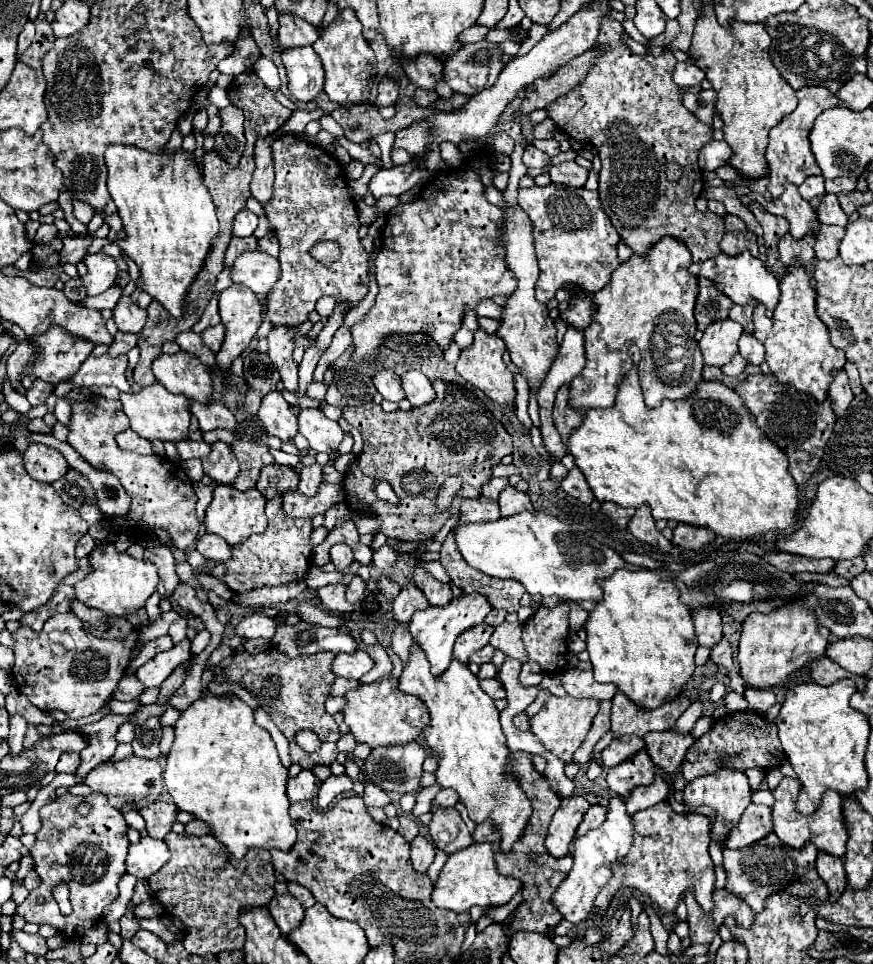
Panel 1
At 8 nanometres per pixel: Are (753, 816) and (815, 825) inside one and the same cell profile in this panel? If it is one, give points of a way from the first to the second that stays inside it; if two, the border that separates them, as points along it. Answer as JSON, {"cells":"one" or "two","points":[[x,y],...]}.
{"cells":"two","points":[[772,807],[772,817],[774,824],[773,833]]}

